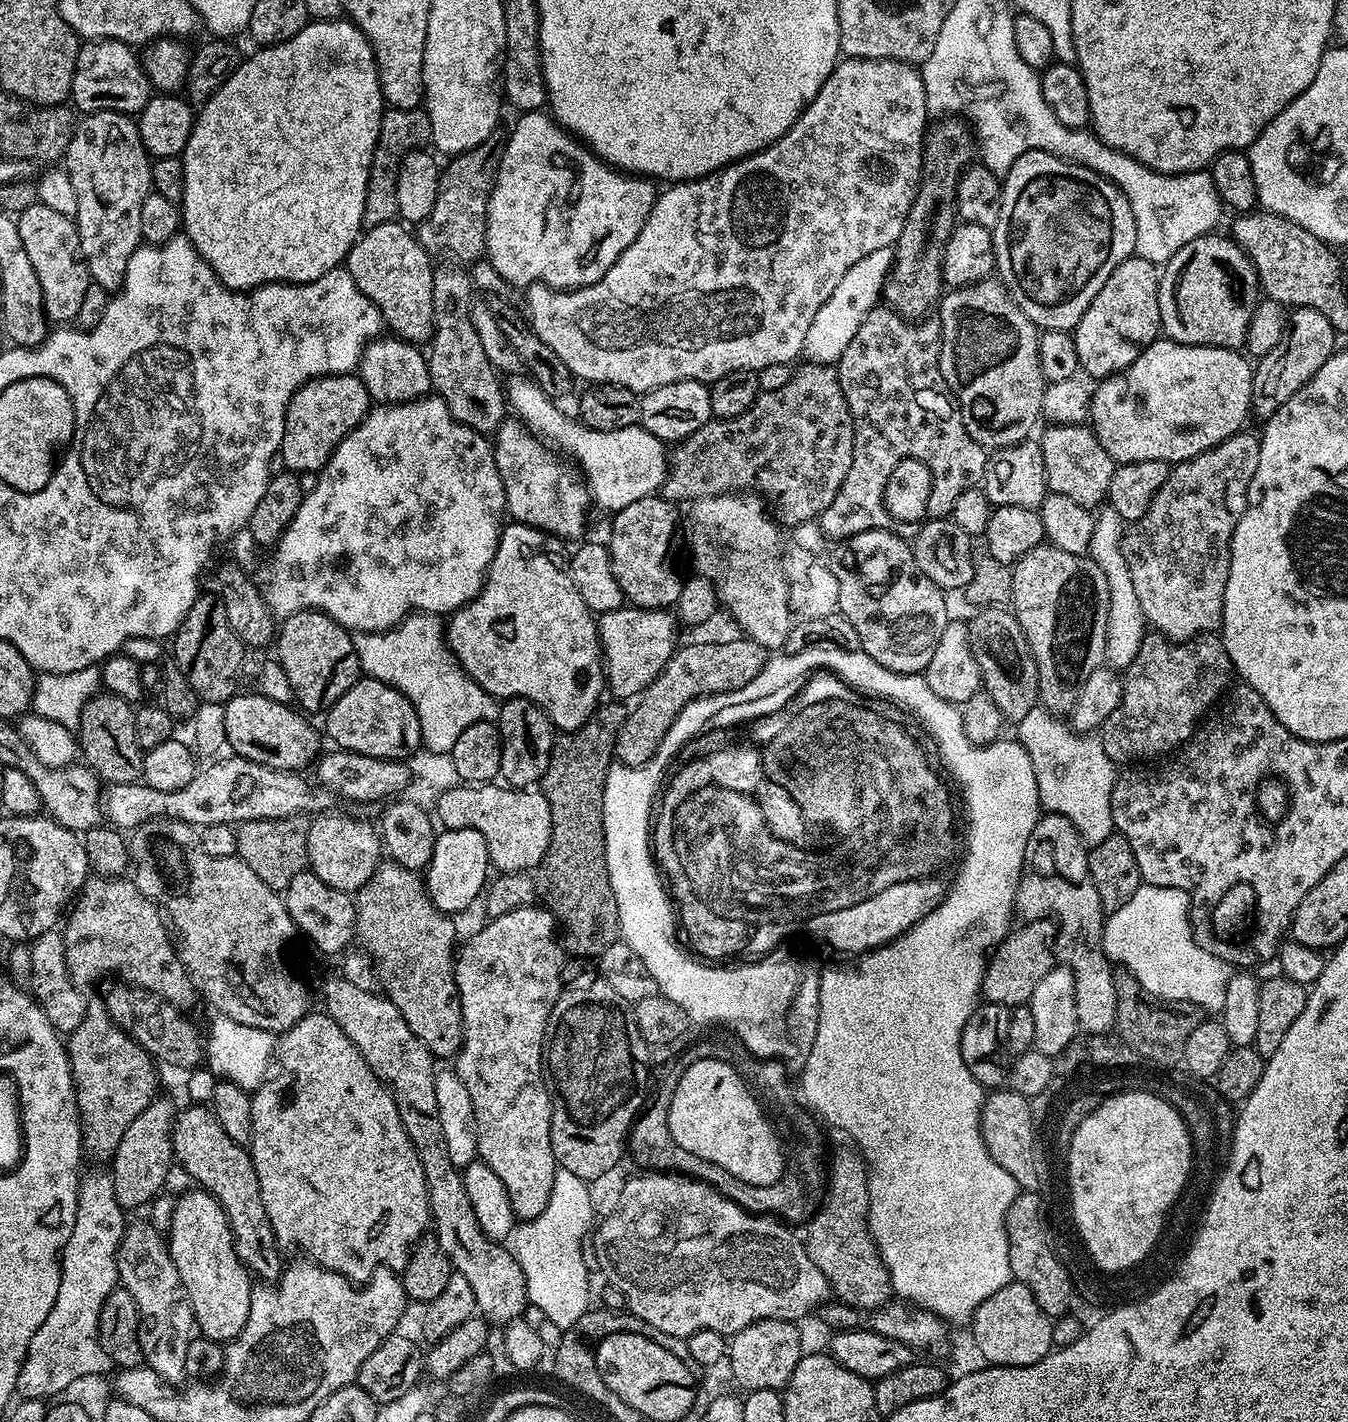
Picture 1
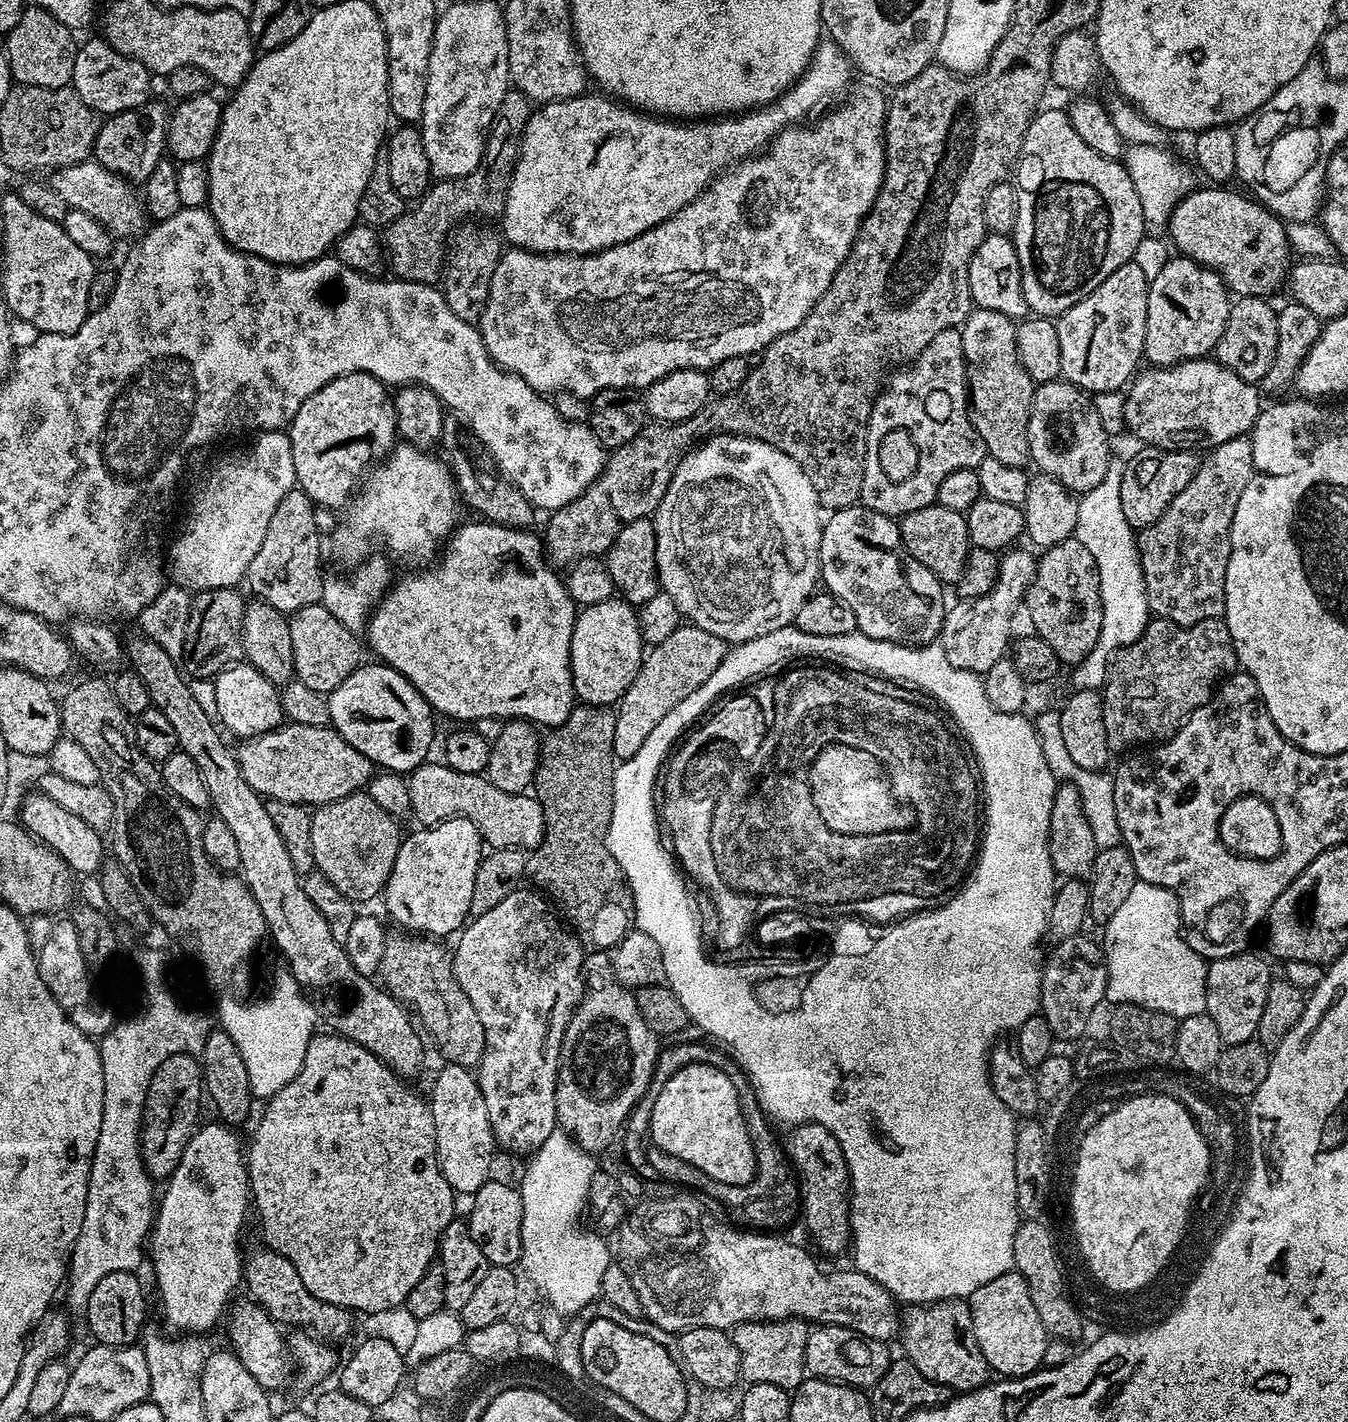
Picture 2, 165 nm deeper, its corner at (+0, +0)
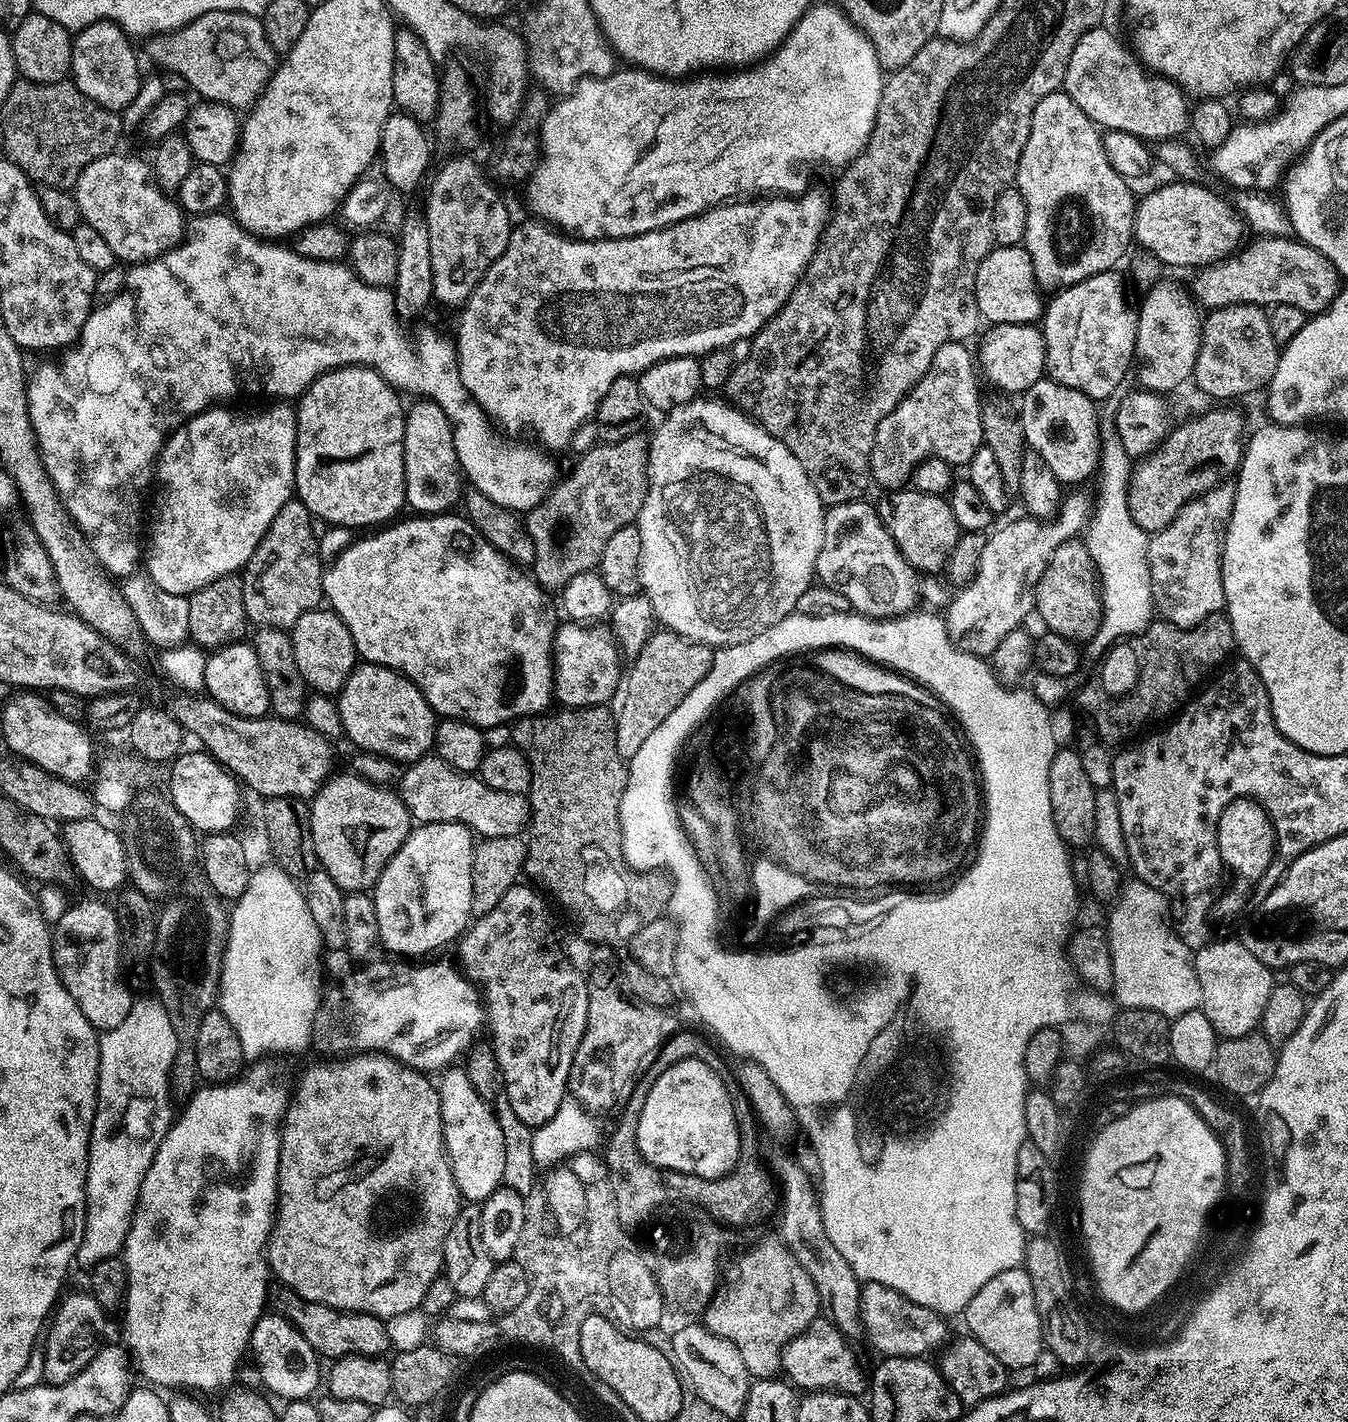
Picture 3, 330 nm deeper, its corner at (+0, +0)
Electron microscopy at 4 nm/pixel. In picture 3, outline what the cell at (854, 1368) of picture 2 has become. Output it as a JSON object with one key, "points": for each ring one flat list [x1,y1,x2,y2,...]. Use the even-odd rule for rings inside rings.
{"points":[[817,1318,805,1332,795,1336,784,1348,784,1353,780,1359,783,1375,800,1390,803,1390,803,1388,808,1388,804,1390,827,1390,829,1392,843,1392,846,1396,859,1397,860,1391,863,1388,865,1391,866,1388,866,1372,864,1376,851,1347,853,1348,853,1345,832,1325,831,1320]]}

